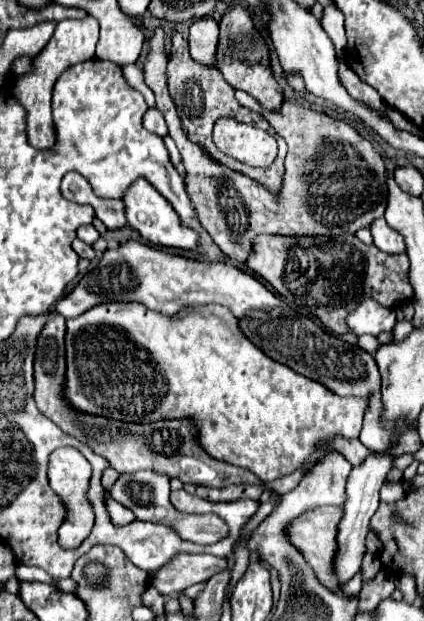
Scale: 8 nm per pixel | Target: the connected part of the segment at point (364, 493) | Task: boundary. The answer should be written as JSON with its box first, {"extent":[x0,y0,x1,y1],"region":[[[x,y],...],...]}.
{"extent":[332,441,398,587],"region":[[[392,441],[394,445],[390,445],[390,449],[386,449],[384,453],[370,453],[360,465],[356,465],[348,477],[348,485],[346,485],[346,503],[344,503],[344,515],[338,523],[338,535],[336,535],[336,553],[332,559],[332,571],[338,579],[338,585],[344,587],[362,567],[362,557],[366,553],[366,535],[368,535],[368,523],[372,519],[372,515],[378,509],[380,503],[380,487],[386,481],[388,471],[394,465],[394,455],[390,455],[390,451],[398,445],[398,441]]]}

